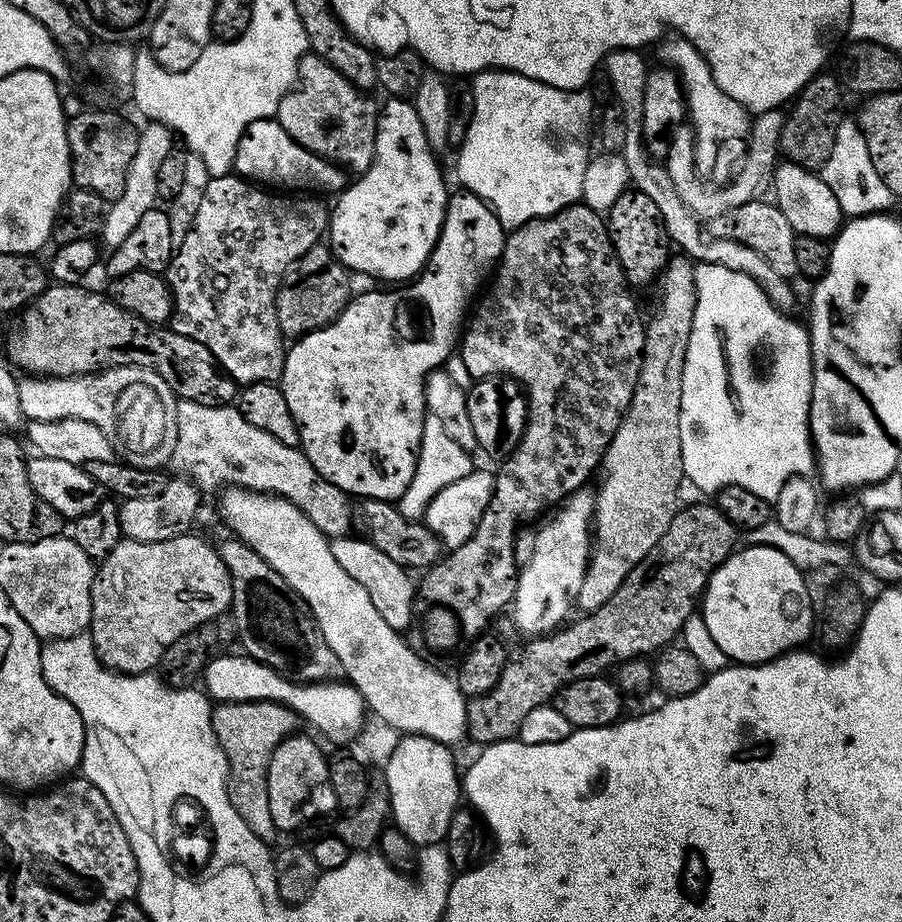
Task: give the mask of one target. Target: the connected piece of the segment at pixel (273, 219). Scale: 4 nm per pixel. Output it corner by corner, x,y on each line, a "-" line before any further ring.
235,174
211,177
189,233
172,253
172,261
166,269
172,291
170,327
178,334
186,334
186,338
194,338
194,342
202,342
237,385
280,379
286,337
278,326
276,291
280,289
288,267
302,258
306,250
321,243
327,233
330,208
320,200
323,199
312,194
277,194

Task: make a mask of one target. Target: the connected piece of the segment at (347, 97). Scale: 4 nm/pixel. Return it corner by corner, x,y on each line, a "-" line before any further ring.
306,54
298,62
292,87
278,102
274,119
306,150
344,166
349,164
353,173
359,174
368,169
374,158
378,104
372,98
346,82
330,62

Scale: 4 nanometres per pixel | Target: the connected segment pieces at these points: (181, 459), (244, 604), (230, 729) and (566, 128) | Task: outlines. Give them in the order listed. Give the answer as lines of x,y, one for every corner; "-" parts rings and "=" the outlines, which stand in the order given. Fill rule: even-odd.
177,399
176,401
176,421
178,422
178,434
176,435
174,443
170,448
170,464
177,468
177,473
183,474
185,477
191,478
205,493
223,489
225,486
235,486
237,488
249,488
252,492
270,492
274,496
281,496
286,498
294,506
298,506
298,510
302,510
308,515
310,520
314,522
314,526
318,526
318,530
322,530
324,535
329,538
337,536
346,536
353,531
352,516
354,520
354,508
351,508
350,497
348,493
343,492
338,486
334,486
334,482
330,482
322,474
318,474
318,470
305,457
300,448
291,448
286,446
286,442
278,442
278,438
266,434
266,430
258,430
258,426
250,426
250,422
246,422
246,418
242,418
239,407
225,406
219,408
218,406
202,406
198,402
190,402
189,400
=
235,538
224,540
218,544
218,551
222,562
226,562
226,570
232,579
232,607
230,615
236,623
238,633
238,644
247,655
255,658
258,662
268,664
276,672
282,672
289,678
305,684
322,684
325,682
336,682
341,679
344,667
338,662
338,654
330,650
330,642
322,634
322,630
316,625
308,610
308,605
297,592
295,592
263,558
256,553
244,541
=
247,700
233,704
217,703
212,710
214,734
226,754
228,763
228,793
234,810
242,814
246,826
265,842
278,836
268,805
268,767
274,750
297,731
298,717
293,708
269,700
=
489,70
475,73
470,80
474,98
473,118
469,124
465,142
461,145
456,156
456,176
461,180
467,191
474,192
478,198
482,198
492,208
493,214
500,219
505,229
511,230
522,226
527,220
537,220
543,216
552,216
558,210
577,203
582,197
582,178
586,174
586,166
590,159
588,152
588,127
593,127
594,112
592,116
592,100
587,91
571,92
570,90
558,90
554,86
546,86
546,82
538,82
534,78
526,78
517,72
502,72

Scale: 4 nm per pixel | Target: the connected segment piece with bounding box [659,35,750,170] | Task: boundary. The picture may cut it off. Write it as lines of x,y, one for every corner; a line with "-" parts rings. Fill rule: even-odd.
673,35
671,39
665,39
659,45
659,63
671,68
684,86
684,98
688,105
687,119
695,136
695,167
702,170
715,162
716,155
720,152
719,146
716,145
719,140
732,140
735,136
744,138
749,135
750,114
742,105
734,102
730,94
722,94
722,90
718,90
718,82
714,82
714,74
710,74
706,58
689,40
678,35

